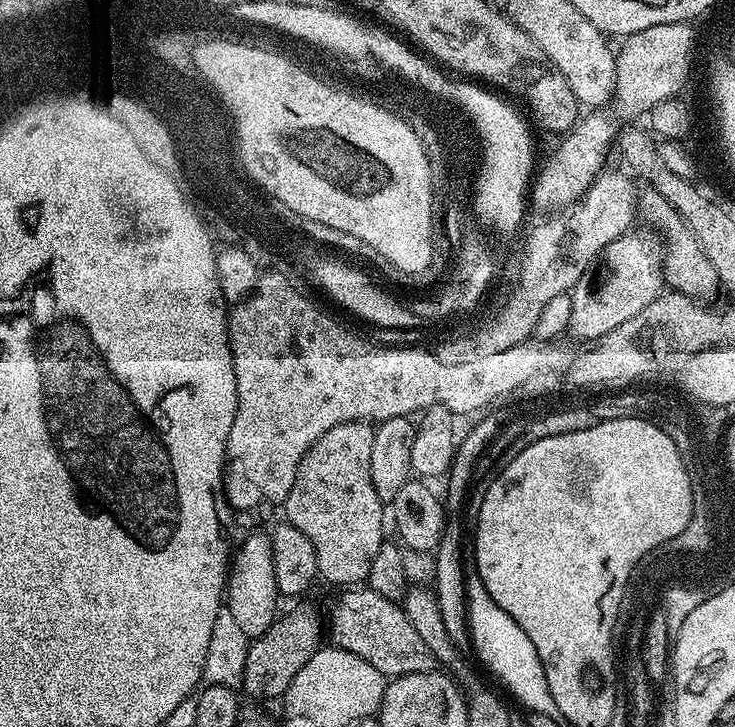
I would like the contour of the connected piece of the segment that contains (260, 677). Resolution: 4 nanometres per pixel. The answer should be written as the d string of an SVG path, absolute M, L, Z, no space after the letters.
M300 604L288 613L281 615L266 630L266 634L255 637L248 645L246 666L242 681L242 692L245 697L253 696L256 700L272 700L283 697L294 676L313 658L314 654L322 647L326 636L326 624L308 604Z

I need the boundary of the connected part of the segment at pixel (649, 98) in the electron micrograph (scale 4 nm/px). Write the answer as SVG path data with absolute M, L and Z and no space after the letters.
M687 23L650 26L650 30L638 30L633 36L623 37L621 48L616 52L616 90L614 105L624 116L640 116L651 113L654 106L679 97L688 71L692 68L692 32Z

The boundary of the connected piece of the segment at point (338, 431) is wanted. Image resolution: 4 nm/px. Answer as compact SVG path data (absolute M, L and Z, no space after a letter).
M359 420L326 430L306 450L294 486L290 486L290 494L282 502L287 523L302 530L310 538L310 546L314 546L321 581L344 584L340 586L367 581L370 562L374 562L374 554L385 543L386 504L378 498L378 490L374 490L370 478L370 450L375 433L371 423Z

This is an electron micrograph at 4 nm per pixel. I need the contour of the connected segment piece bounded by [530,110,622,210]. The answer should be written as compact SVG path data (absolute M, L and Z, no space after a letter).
M592 110L588 117L581 119L564 140L548 156L544 165L539 165L531 183L530 204L533 209L547 210L552 207L564 207L576 204L584 192L595 181L597 175L606 168L604 159L608 151L613 151L622 132L620 120L609 110Z

